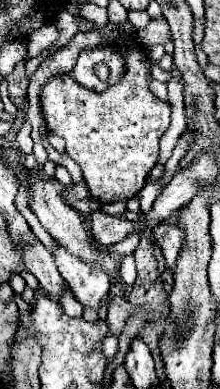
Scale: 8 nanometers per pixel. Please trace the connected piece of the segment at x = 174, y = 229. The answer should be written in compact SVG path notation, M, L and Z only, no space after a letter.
M159 223L155 229L153 229L153 237L155 237L155 243L161 247L163 251L163 257L165 257L165 265L167 269L173 269L175 267L175 261L177 261L177 255L179 255L179 249L181 249L181 239L183 239L183 231L179 231L179 227L173 223Z

